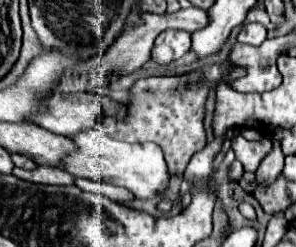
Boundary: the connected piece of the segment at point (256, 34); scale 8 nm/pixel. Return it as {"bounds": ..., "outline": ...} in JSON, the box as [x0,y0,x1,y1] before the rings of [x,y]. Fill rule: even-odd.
{"bounds":[238,23,266,45],"outline":[[[248,23],[238,33],[238,43],[246,45],[260,45],[266,39],[266,29],[260,23]]]}

